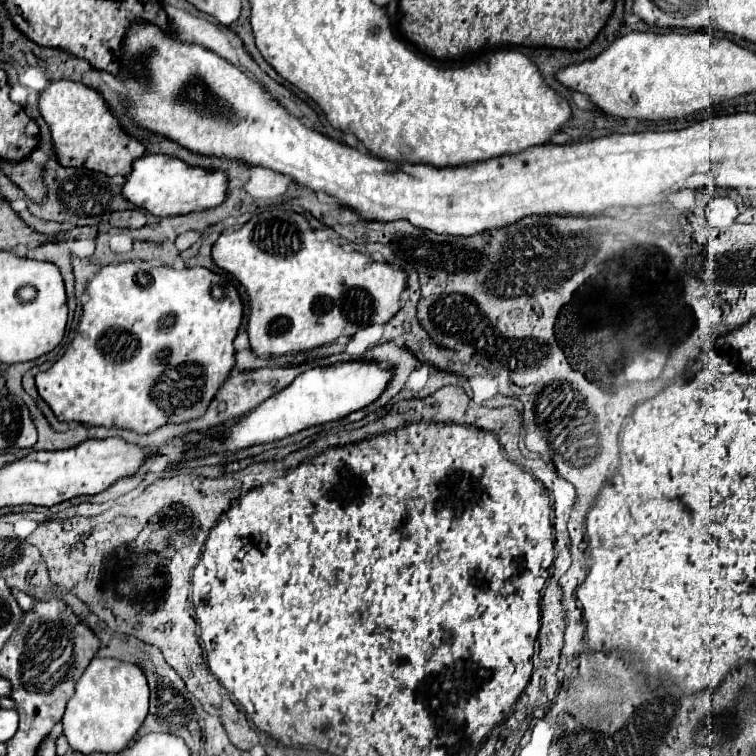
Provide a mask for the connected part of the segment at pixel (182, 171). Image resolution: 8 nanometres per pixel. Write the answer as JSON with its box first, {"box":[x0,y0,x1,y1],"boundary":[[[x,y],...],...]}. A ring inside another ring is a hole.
{"box":[122,154,228,216],"boundary":[[[144,154],[134,160],[132,174],[126,178],[122,194],[132,204],[148,210],[154,216],[182,216],[220,206],[228,194],[228,174],[222,170],[190,166],[176,156]]]}

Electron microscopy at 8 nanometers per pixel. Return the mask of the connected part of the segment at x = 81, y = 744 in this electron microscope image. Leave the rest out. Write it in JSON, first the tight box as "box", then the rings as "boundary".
{"box":[62,656,150,754],"boundary":[[[94,656],[84,674],[76,682],[74,696],[70,698],[62,726],[64,736],[72,750],[82,754],[104,752],[118,754],[120,748],[128,746],[142,726],[148,714],[150,688],[144,672],[130,662],[122,662],[116,658],[100,658]]]}

